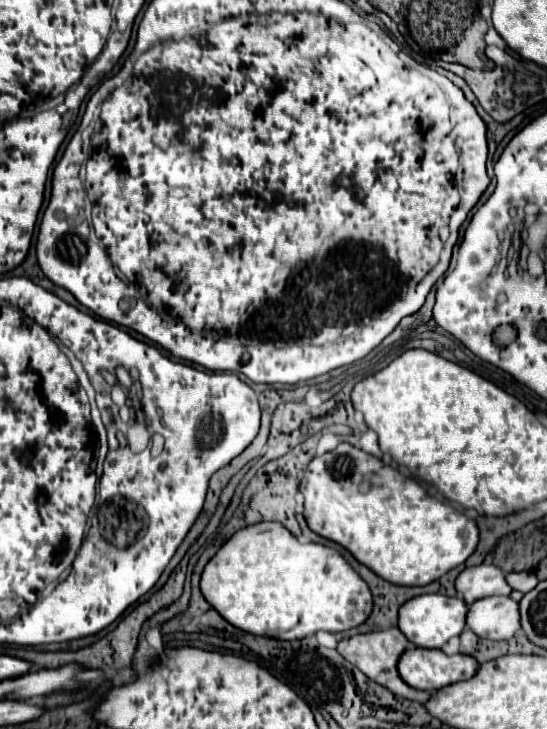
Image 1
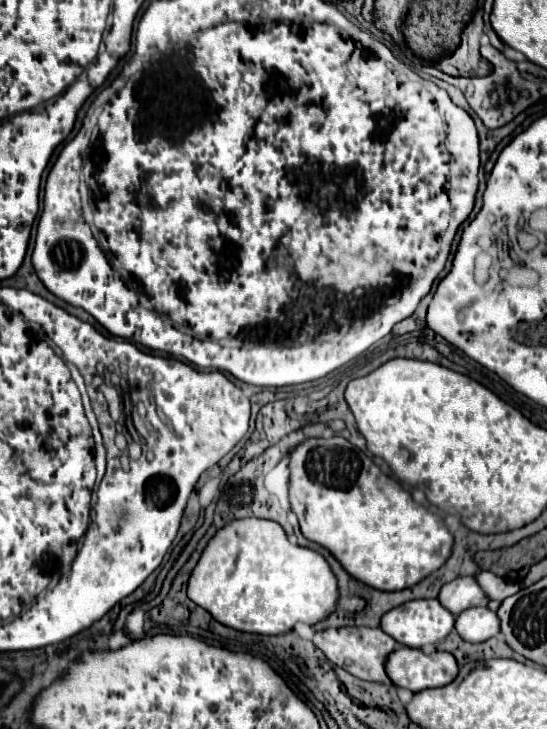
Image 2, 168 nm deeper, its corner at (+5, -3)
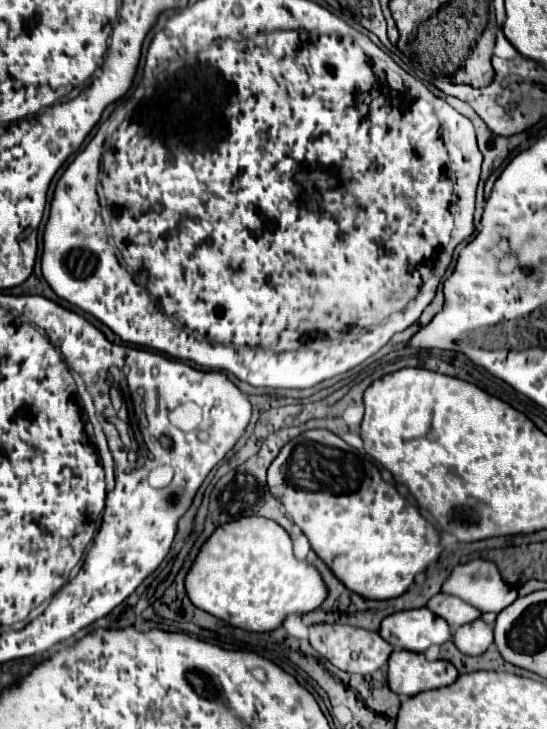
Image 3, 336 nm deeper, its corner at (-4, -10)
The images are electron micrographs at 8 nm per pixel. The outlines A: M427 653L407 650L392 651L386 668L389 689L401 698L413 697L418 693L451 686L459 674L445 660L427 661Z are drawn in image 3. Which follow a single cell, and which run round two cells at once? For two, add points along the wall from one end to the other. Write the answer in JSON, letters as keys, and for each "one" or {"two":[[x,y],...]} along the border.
{"A":"one"}

